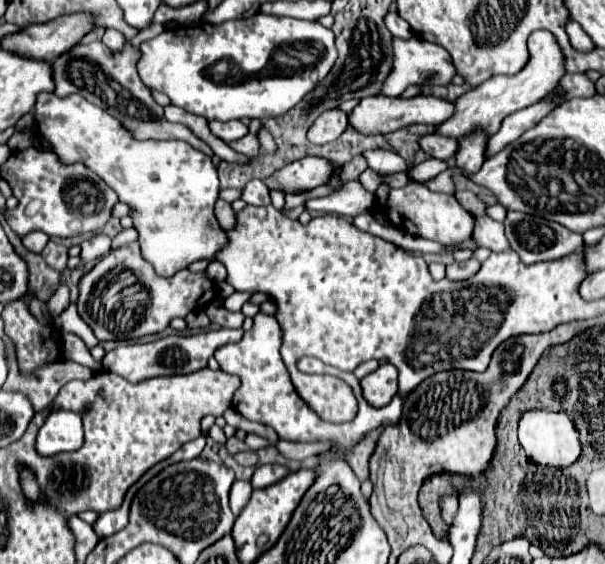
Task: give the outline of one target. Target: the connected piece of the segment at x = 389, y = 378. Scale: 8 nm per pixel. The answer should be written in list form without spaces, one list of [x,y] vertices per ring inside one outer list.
[[[384,362],[378,366],[378,370],[364,376],[360,380],[360,384],[364,390],[364,398],[372,406],[376,406],[376,408],[386,406],[398,392],[398,370],[392,364]]]

